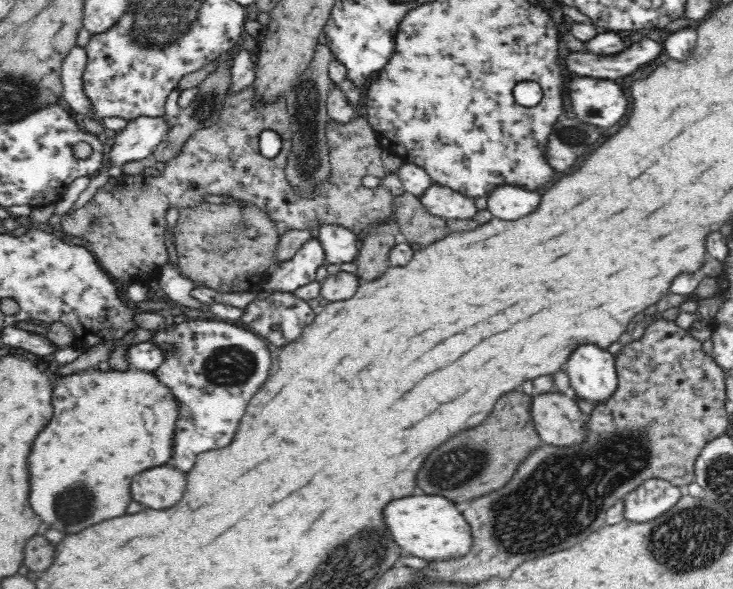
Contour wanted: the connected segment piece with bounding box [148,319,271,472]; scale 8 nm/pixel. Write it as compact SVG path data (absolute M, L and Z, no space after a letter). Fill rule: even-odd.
M194 319L176 323L168 330L162 328L148 342L167 350L167 358L152 373L170 386L178 398L180 420L172 458L176 468L188 472L194 468L198 454L232 442L248 403L268 378L271 353L258 334L224 320Z

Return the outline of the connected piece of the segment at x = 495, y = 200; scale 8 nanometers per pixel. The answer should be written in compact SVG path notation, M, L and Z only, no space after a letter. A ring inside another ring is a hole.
M498 186L488 196L488 210L494 218L500 220L518 220L534 212L540 204L540 194L516 188L516 186Z

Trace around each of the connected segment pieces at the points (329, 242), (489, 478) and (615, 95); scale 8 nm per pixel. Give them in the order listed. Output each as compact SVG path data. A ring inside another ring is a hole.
M337 224L322 225L318 237L324 249L326 264L346 264L356 258L356 235L345 226Z
M520 392L504 394L480 426L456 434L426 458L422 470L418 472L418 488L426 494L440 494L452 502L466 502L502 488L528 452L543 444L533 425L531 400L529 395Z
M579 78L572 79L568 85L568 94L572 110L582 122L586 124L596 124L600 128L618 124L628 112L628 100L622 88L616 82L608 80L598 80L598 78Z

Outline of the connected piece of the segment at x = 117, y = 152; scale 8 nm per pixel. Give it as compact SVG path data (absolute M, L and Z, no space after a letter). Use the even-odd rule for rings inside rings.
M138 117L128 121L124 130L114 136L108 162L123 167L128 162L142 160L152 154L158 144L164 141L171 124L170 120L160 117Z

